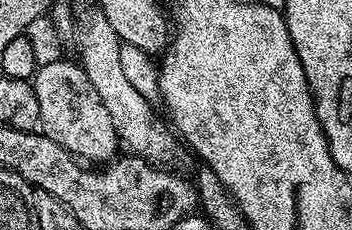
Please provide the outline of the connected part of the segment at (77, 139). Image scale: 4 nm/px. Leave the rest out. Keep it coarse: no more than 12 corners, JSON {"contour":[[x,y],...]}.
{"contour":[[78,61],[39,66],[49,140],[87,164],[121,143]]}

